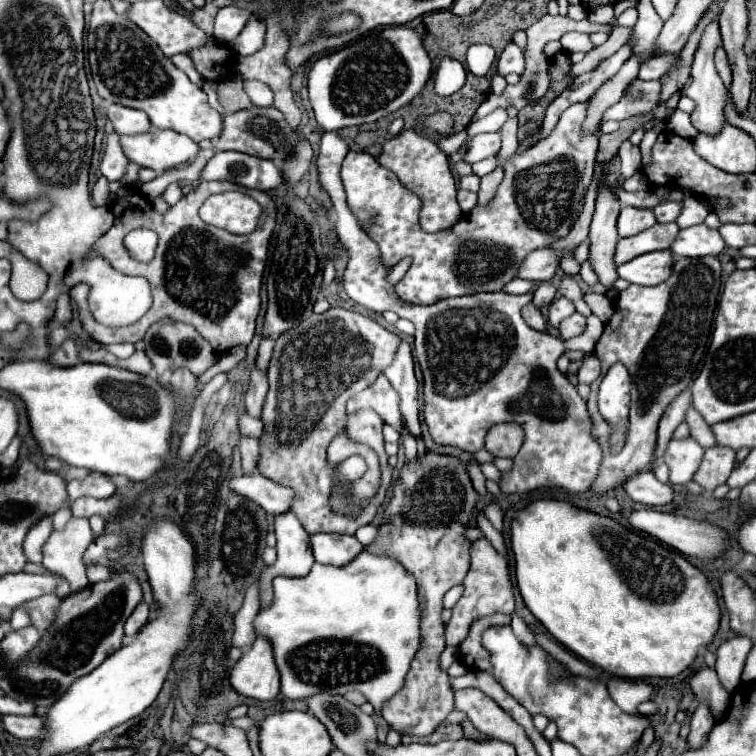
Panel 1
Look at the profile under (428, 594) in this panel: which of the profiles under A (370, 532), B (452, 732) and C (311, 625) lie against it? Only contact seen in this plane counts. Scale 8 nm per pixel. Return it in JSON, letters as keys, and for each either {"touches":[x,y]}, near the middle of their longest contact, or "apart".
{"A":{"touches":[373,538]},"B":{"touches":[419,736]},"C":{"touches":[419,618]}}

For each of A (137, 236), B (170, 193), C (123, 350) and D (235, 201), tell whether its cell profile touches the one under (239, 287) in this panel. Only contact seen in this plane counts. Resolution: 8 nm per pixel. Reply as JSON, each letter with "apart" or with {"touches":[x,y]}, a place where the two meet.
{"A":{"touches":[129,250]},"B":{"touches":[177,201]},"C":{"touches":[120,342]},"D":{"touches":[228,229]}}

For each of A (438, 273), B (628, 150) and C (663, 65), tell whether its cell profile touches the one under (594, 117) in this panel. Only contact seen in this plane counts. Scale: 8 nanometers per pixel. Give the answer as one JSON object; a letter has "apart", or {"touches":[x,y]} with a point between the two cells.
{"A":{"touches":[584,121]},"B":"apart","C":{"touches":[638,67]}}

